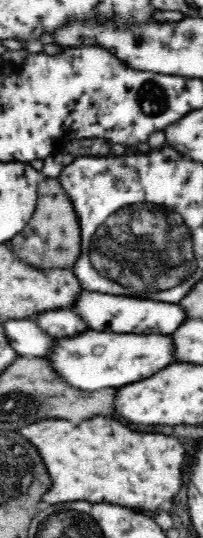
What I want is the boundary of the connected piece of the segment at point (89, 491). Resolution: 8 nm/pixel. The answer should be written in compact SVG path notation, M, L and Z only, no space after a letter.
M93 418L81 426L73 426L67 420L47 420L25 426L21 434L39 448L55 480L55 488L45 494L49 504L77 500L91 504L111 502L155 512L173 502L183 488L187 450L177 438L133 432L117 420L107 418Z

